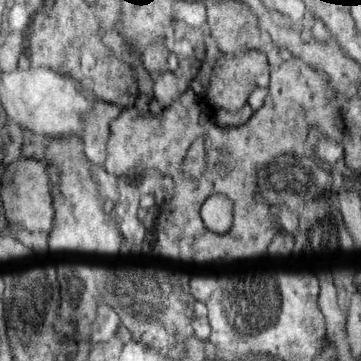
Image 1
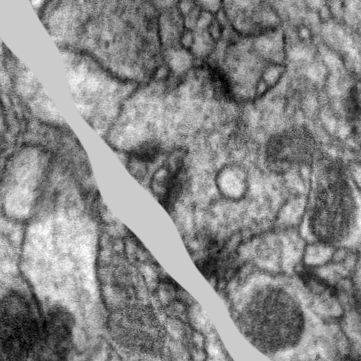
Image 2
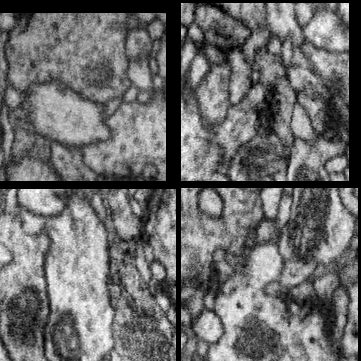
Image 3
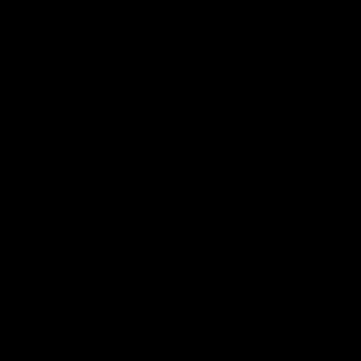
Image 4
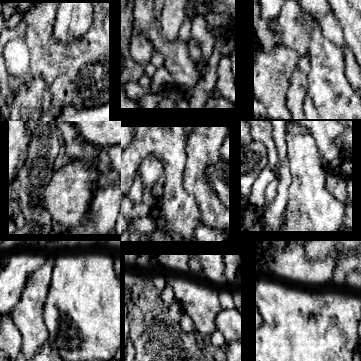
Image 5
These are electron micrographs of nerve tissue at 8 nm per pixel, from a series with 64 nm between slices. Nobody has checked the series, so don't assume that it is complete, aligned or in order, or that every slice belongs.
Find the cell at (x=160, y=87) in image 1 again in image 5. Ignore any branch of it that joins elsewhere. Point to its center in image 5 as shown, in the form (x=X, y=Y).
(x=141, y=50)

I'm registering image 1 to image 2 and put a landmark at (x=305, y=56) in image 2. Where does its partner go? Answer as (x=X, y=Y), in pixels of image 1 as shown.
(x=288, y=78)

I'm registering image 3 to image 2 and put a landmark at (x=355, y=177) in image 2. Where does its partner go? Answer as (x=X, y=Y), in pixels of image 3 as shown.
(x=339, y=192)

